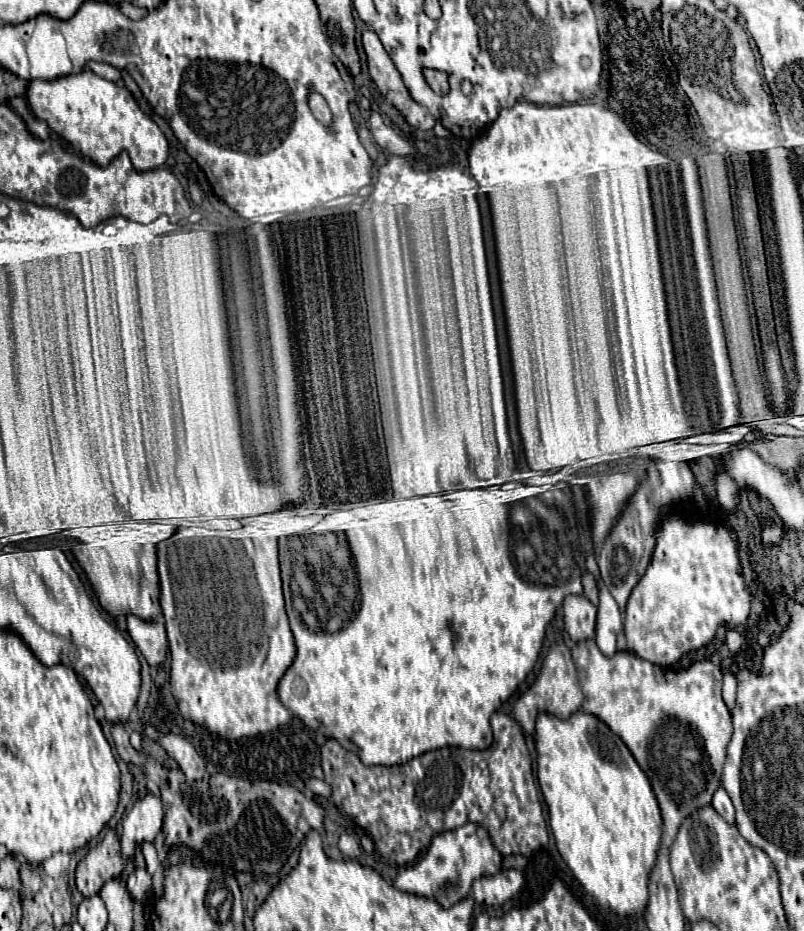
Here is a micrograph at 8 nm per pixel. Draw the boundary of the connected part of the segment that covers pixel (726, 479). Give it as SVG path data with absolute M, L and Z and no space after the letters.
M720 473L720 475L716 477L716 491L718 491L720 505L722 505L728 513L738 511L738 505L740 505L740 489L738 489L736 481L734 481L728 473Z

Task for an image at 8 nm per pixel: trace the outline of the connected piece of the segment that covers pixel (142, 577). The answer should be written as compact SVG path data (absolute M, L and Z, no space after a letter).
M124 521L124 523L108 523L102 537L94 537L88 529L74 529L74 533L64 535L76 535L70 545L66 545L80 567L84 569L88 581L92 583L92 589L106 613L112 617L118 615L136 615L144 621L152 621L160 615L160 583L156 583L156 543L172 537L176 533L176 527L170 523L146 523L146 521Z

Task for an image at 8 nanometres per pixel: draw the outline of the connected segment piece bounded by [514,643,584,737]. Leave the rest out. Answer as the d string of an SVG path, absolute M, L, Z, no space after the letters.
M558 643L558 645L550 647L536 683L516 701L514 719L526 735L534 737L536 735L536 717L540 713L550 713L560 719L568 719L572 713L576 713L580 709L582 699L584 699L584 695L578 685L578 675L576 675L576 667L574 667L570 649L564 643Z

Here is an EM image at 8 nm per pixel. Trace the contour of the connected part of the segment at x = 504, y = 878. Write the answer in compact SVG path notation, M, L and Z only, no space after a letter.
M508 869L502 875L492 877L480 877L472 885L472 893L478 905L500 905L516 897L524 884L524 877L516 869Z

